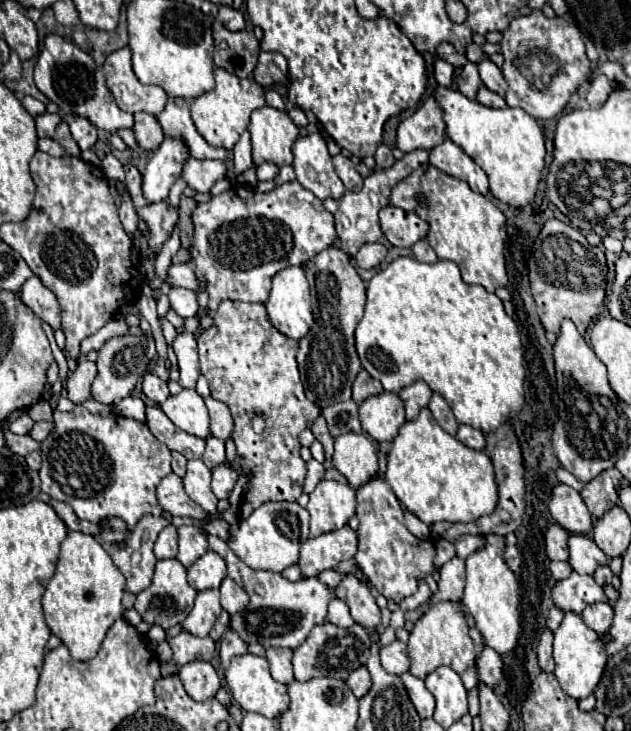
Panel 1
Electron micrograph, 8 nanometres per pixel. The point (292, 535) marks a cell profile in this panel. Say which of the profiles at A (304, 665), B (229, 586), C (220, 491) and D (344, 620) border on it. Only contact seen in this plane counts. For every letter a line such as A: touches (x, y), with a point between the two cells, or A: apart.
A: apart
B: apart
C: apart
D: apart

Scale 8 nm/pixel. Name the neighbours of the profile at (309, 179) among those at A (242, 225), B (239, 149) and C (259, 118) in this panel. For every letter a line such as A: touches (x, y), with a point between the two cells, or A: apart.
A: touches (308, 189)
B: apart
C: touches (292, 150)

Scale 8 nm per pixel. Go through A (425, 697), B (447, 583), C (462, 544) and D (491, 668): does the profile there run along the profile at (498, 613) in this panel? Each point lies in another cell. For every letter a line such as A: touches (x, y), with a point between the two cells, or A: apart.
A: apart
B: touches (465, 581)
C: touches (479, 549)
D: touches (493, 650)

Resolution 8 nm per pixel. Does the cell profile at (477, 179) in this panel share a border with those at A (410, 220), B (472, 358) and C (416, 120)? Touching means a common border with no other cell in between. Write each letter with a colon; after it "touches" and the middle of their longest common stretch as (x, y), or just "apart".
A: apart
B: apart
C: touches (436, 145)

